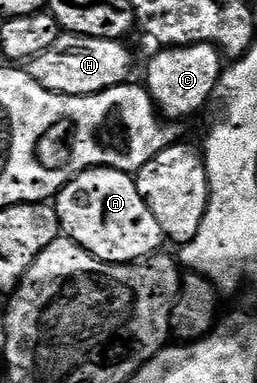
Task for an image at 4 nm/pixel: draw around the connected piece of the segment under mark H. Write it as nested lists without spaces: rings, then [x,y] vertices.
[[[61,32],[60,38],[54,43],[54,47],[46,47],[42,55],[32,58],[27,62],[26,72],[46,91],[54,91],[58,95],[94,95],[106,91],[110,87],[129,84],[132,73],[132,53],[124,46],[123,40],[98,39],[90,35],[78,35],[77,33]]]

